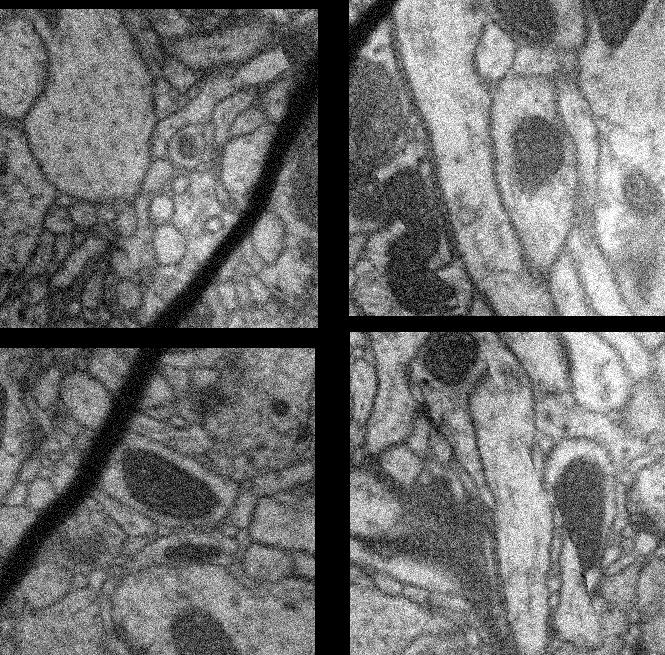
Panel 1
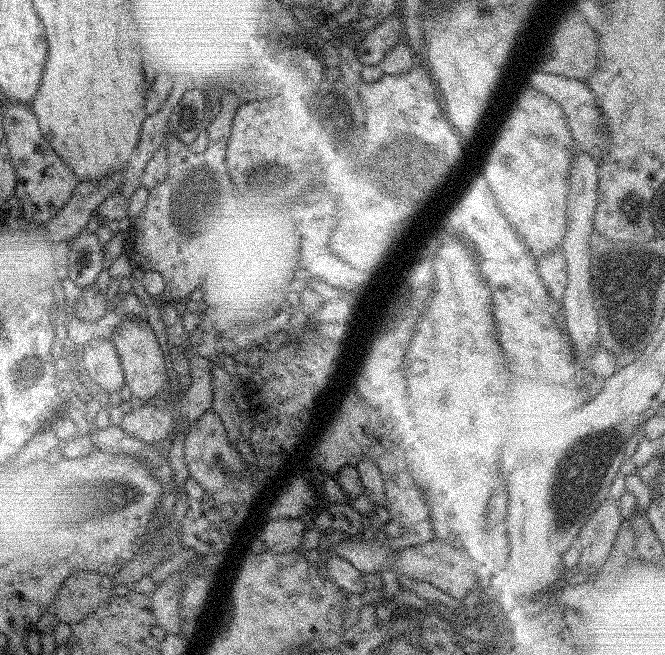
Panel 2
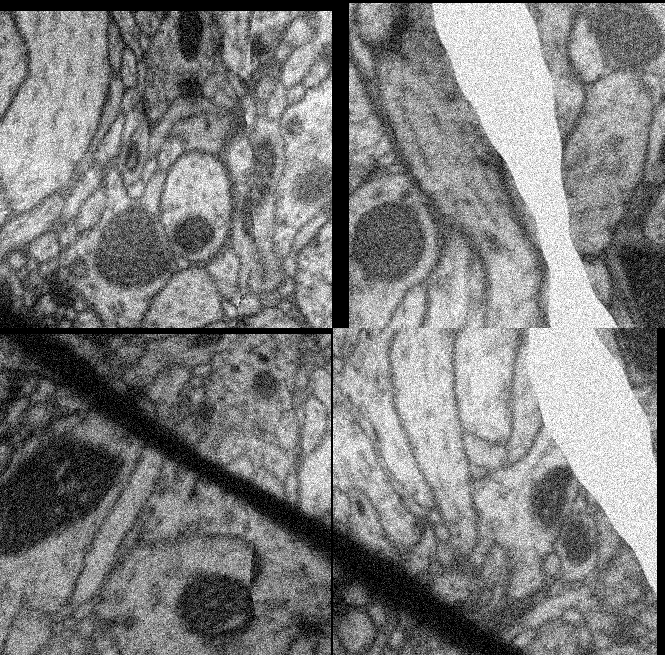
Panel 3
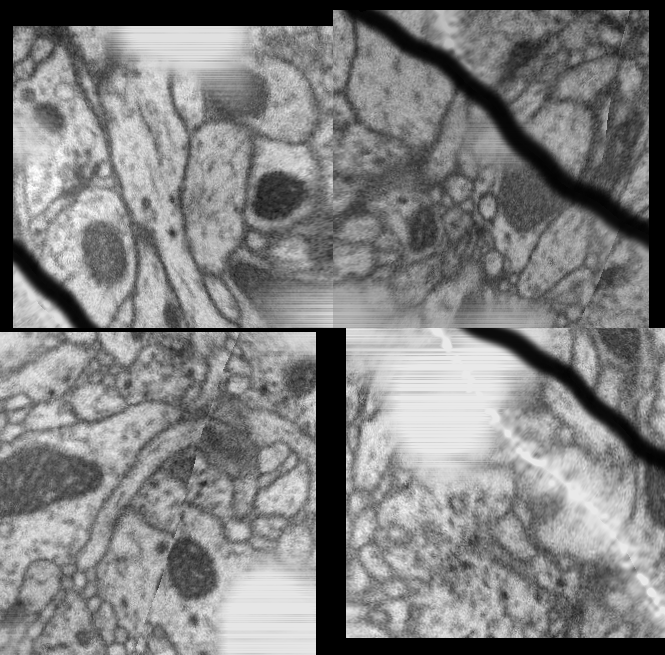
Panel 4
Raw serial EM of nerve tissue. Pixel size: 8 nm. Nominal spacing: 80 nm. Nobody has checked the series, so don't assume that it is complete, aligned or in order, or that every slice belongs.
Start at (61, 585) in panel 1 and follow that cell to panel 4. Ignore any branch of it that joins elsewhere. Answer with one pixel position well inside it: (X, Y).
(42, 581)

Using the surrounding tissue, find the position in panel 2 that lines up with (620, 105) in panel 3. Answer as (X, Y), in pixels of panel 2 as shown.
(530, 107)

